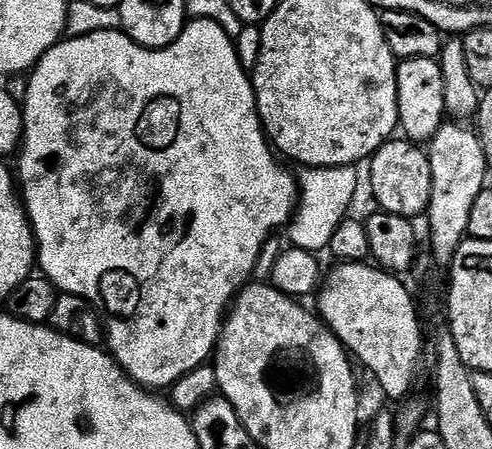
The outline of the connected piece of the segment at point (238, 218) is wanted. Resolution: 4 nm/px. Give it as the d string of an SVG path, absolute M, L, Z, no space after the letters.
M190 18L181 36L171 46L160 49L139 45L124 30L97 31L56 43L28 76L29 88L23 98L25 133L19 149L19 187L29 222L33 225L33 238L37 240L36 262L40 274L58 292L74 295L89 305L94 303L117 318L109 323L108 350L125 374L146 389L172 388L185 375L204 368L214 358L226 318L237 297L254 278L253 270L261 259L265 242L280 227L290 226L299 206L298 176L284 167L286 164L275 154L265 134L253 80L237 56L236 45L235 39L220 24L209 19Z

